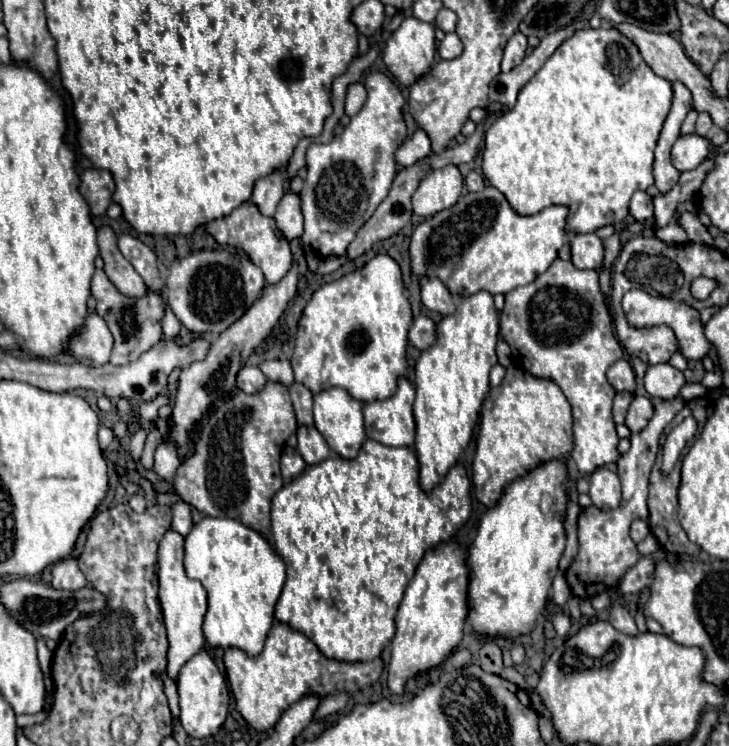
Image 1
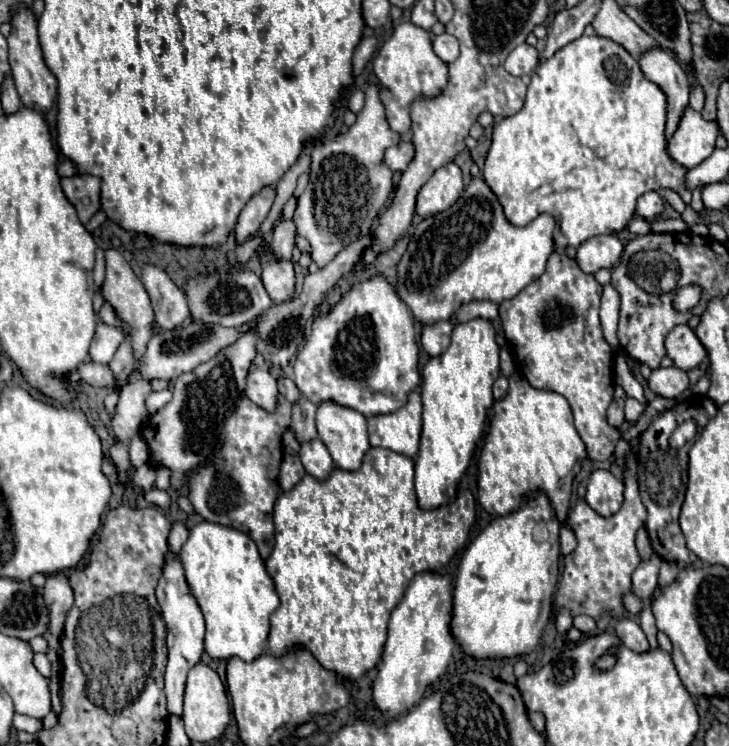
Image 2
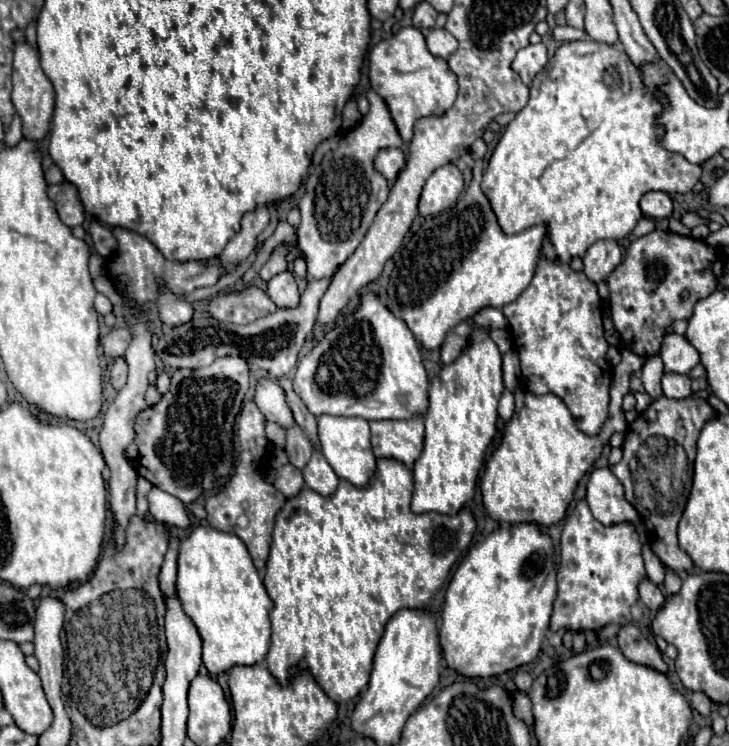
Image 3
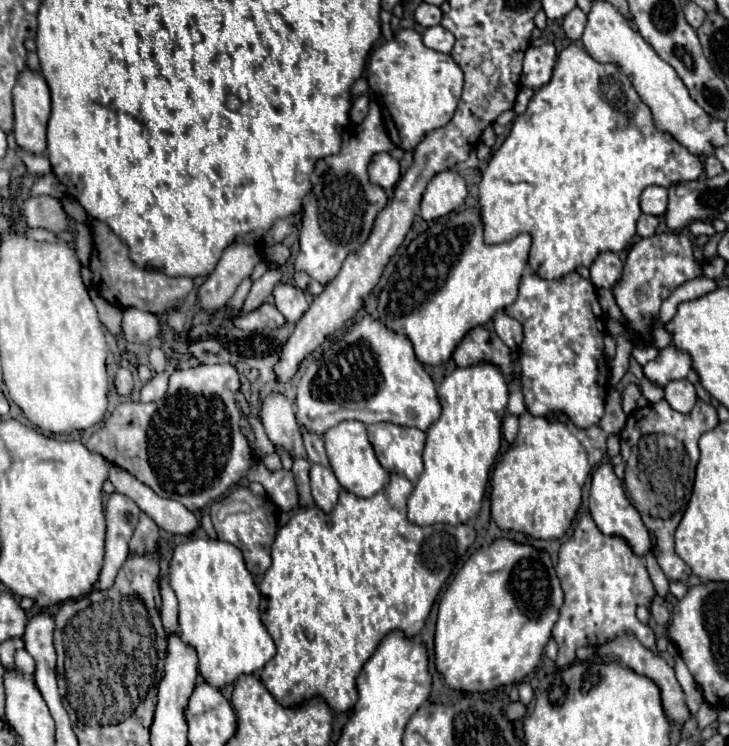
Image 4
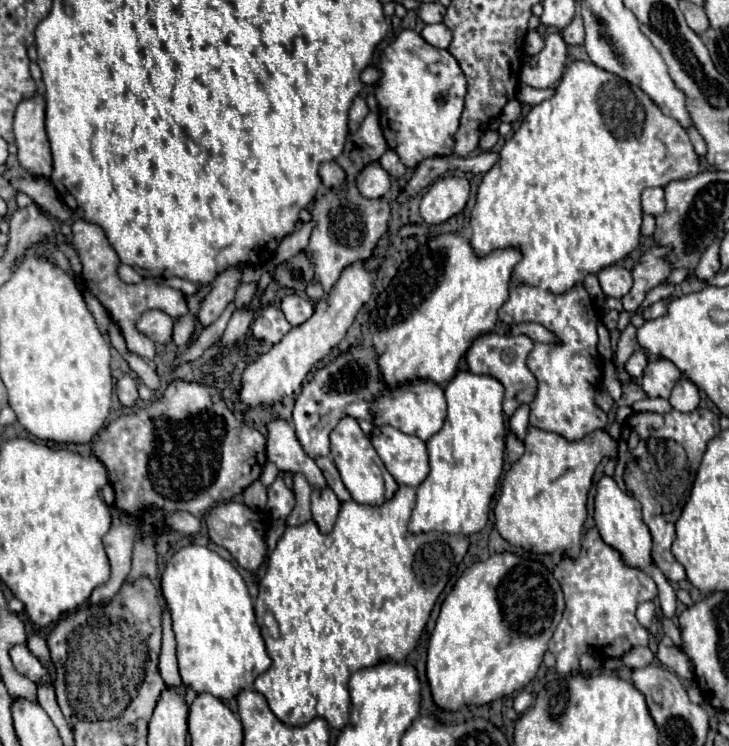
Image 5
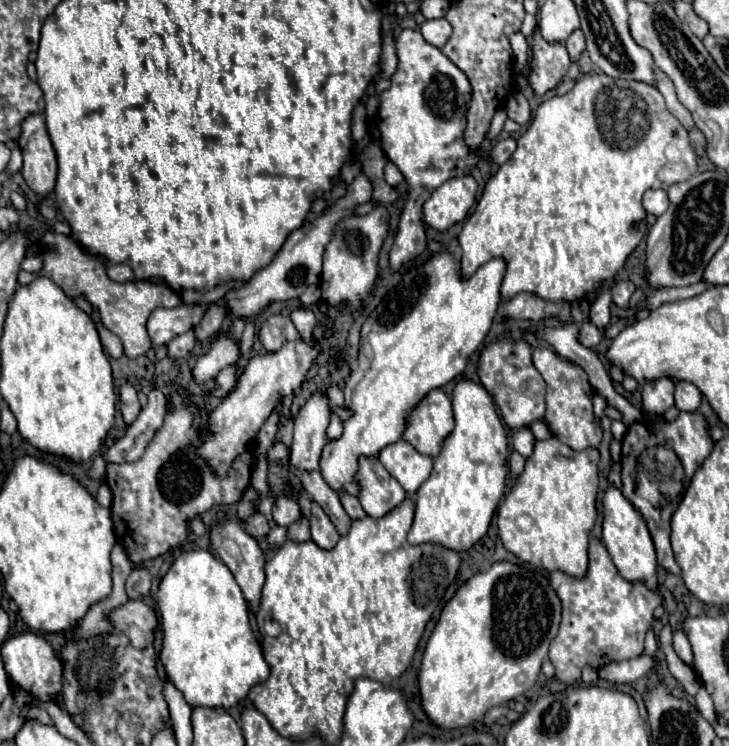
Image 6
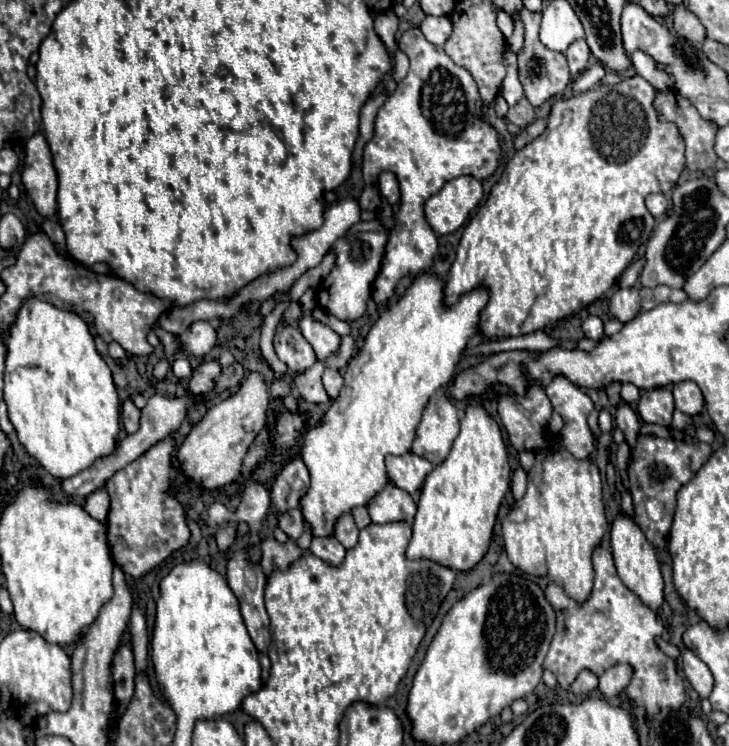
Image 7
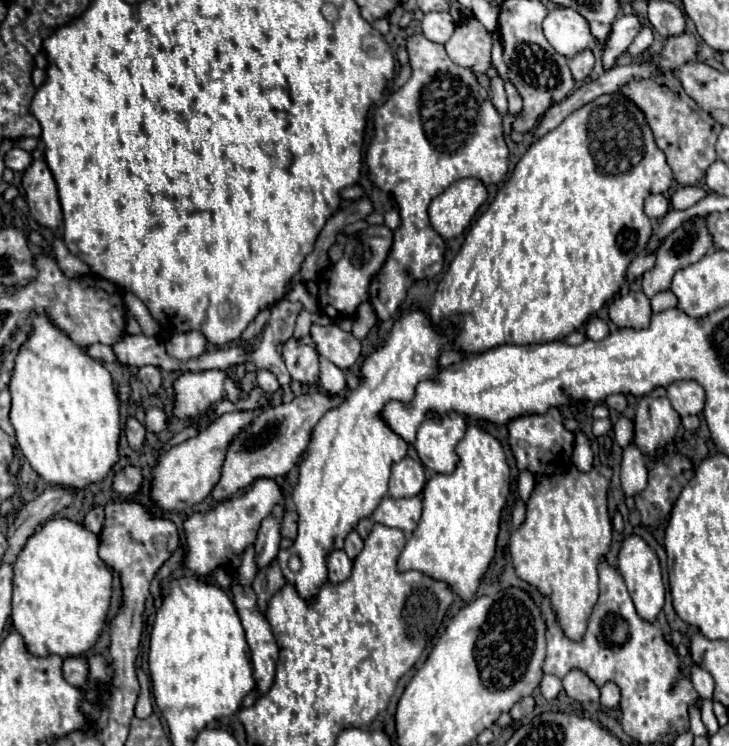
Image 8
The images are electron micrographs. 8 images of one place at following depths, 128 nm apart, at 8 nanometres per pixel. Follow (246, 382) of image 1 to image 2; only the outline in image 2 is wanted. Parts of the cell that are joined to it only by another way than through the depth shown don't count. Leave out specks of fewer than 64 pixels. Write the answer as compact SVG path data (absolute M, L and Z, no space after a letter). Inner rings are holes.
M252 370L248 374L246 396L266 412L274 412L278 406L278 382L266 370Z

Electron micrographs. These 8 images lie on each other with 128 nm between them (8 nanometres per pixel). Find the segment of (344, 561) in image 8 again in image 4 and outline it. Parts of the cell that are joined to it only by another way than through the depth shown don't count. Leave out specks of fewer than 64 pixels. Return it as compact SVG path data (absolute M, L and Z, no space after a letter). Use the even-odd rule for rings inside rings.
M312 464L310 468L310 484L312 484L312 496L316 502L316 508L330 514L338 502L340 484L330 468L324 468L320 464Z

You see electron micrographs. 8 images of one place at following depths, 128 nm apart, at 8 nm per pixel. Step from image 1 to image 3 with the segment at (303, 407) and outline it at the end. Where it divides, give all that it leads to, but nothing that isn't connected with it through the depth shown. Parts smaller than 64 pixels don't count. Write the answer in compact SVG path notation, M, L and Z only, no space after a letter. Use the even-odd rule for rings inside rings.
M292 426L286 432L286 454L290 464L296 466L298 470L302 470L312 456L312 444L308 442L308 438L302 434L298 426Z

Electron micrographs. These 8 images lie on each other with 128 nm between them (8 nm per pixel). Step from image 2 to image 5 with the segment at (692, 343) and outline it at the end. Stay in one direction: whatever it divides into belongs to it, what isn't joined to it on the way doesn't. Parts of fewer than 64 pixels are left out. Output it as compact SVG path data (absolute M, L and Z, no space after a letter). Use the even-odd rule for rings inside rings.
M668 360L648 362L644 368L642 390L648 398L670 398L670 392L680 378L680 370Z

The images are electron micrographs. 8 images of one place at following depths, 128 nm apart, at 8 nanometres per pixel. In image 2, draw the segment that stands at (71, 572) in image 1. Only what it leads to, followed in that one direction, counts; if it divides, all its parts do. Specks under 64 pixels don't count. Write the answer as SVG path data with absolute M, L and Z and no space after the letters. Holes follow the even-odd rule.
M54 574L46 578L44 586L44 604L48 610L48 628L42 634L44 640L48 642L48 660L52 664L52 674L48 678L50 682L50 694L52 694L52 710L56 716L62 712L62 694L60 694L60 674L62 674L62 658L60 658L60 638L64 632L64 620L72 608L74 596L68 586L68 578L64 574Z

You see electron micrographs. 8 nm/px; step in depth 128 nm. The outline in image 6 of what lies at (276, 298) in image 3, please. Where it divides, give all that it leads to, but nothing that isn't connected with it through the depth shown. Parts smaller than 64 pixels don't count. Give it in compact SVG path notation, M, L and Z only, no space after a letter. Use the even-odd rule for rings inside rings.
M298 308L298 310L294 310L290 314L290 318L292 318L296 330L300 332L302 340L308 342L308 344L314 344L314 338L312 336L314 336L314 330L318 326L318 320L316 320L314 312L310 308Z

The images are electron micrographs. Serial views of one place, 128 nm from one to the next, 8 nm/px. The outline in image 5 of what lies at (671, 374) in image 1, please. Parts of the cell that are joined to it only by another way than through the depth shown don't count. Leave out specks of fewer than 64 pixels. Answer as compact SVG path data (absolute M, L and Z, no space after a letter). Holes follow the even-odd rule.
M680 378L676 382L676 386L674 386L674 390L672 390L670 404L678 412L692 412L692 410L696 410L698 404L700 404L698 388L688 378Z

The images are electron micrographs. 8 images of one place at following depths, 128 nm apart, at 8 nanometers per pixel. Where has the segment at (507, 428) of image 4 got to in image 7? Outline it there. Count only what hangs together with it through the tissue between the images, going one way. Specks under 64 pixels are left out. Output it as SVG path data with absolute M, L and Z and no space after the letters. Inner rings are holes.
M518 468L512 476L512 494L514 494L514 500L520 500L526 494L526 474L522 468Z

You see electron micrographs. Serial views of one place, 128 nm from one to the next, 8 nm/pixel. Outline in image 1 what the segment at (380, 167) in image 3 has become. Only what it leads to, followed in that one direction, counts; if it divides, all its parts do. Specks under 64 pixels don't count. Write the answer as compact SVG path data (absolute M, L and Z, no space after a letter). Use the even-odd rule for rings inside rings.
M416 130L394 152L394 158L396 158L396 164L400 168L408 168L408 166L414 166L418 160L426 158L428 154L430 154L430 140L428 140L428 136L422 130Z

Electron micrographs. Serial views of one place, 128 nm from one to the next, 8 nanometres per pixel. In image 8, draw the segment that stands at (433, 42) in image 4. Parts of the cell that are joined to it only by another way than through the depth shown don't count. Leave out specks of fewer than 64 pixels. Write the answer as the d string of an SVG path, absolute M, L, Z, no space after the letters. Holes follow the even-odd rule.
M428 12L422 18L422 32L428 40L446 44L448 38L452 36L456 24L448 12Z

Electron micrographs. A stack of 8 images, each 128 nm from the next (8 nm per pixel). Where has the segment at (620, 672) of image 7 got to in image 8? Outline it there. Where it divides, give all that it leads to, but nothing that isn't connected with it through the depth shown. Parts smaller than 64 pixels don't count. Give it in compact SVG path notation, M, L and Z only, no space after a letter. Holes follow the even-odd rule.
M606 684L604 688L600 688L600 702L604 708L608 710L614 710L618 708L618 702L620 702L620 690L616 688L616 684Z

